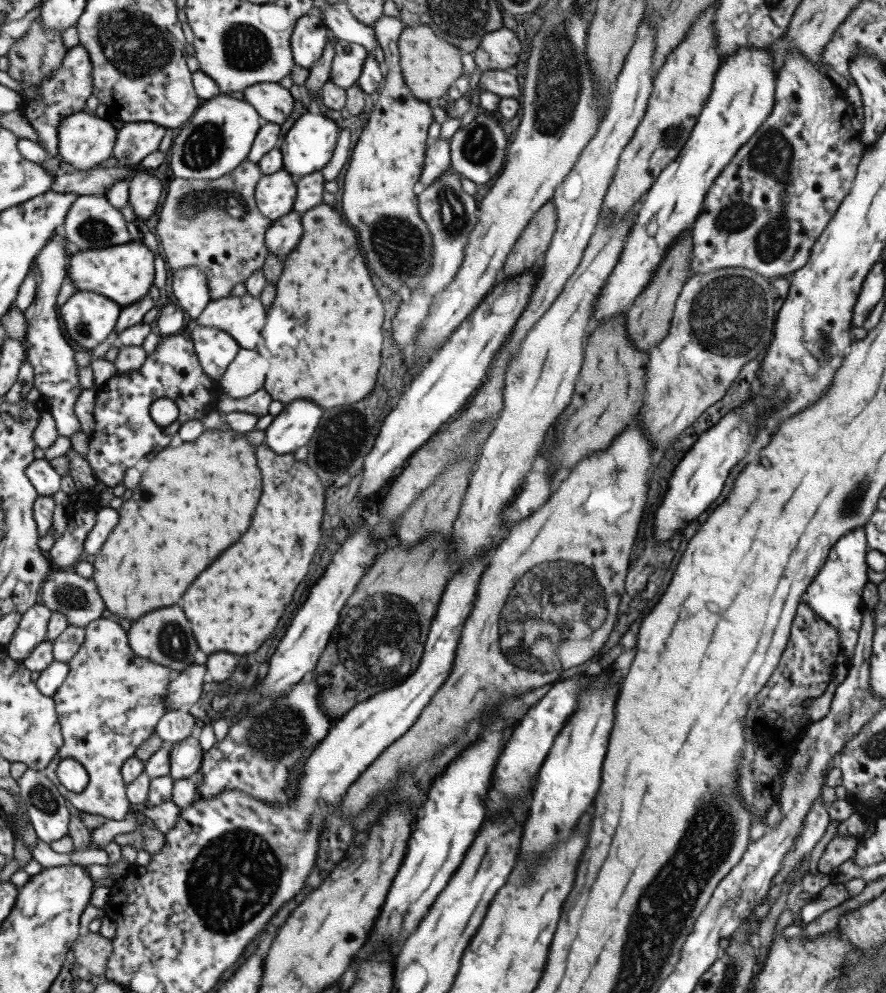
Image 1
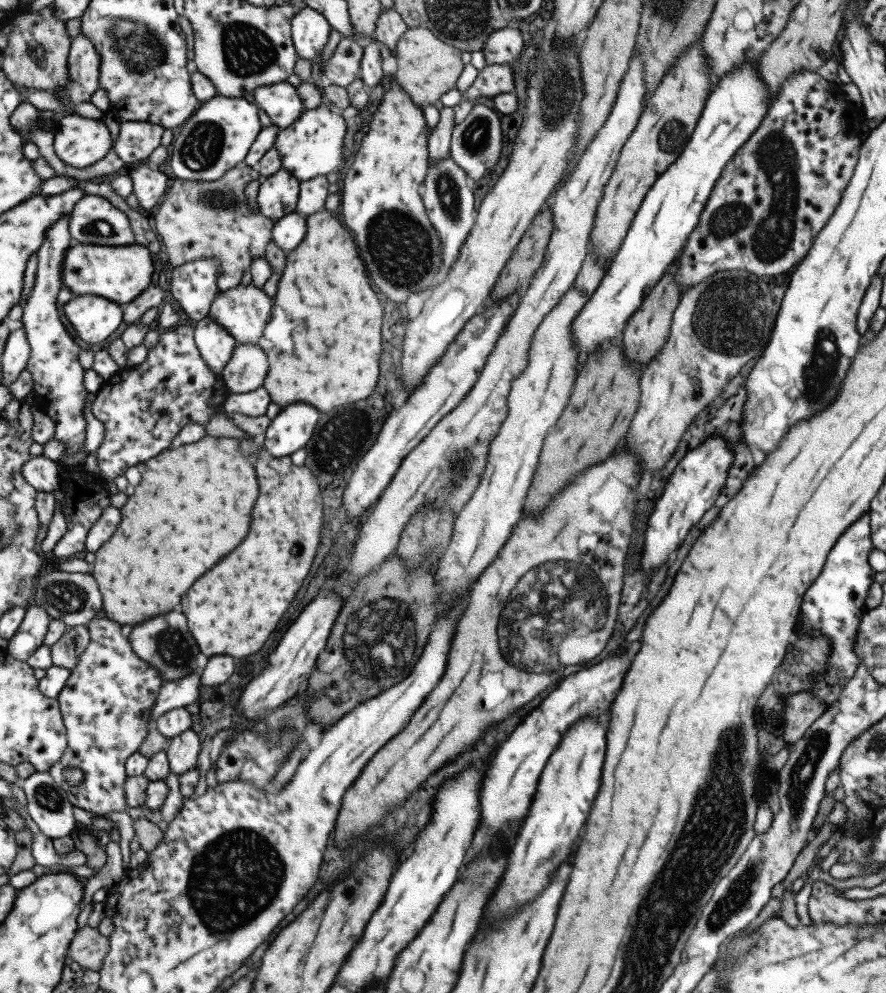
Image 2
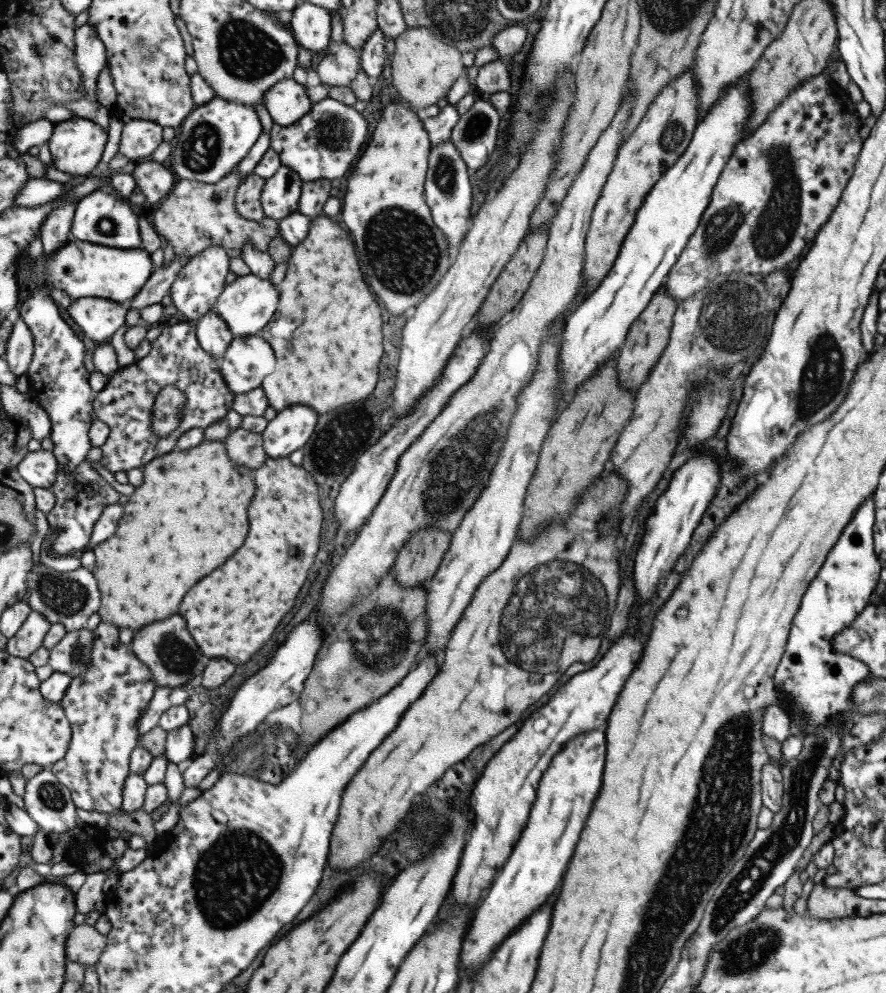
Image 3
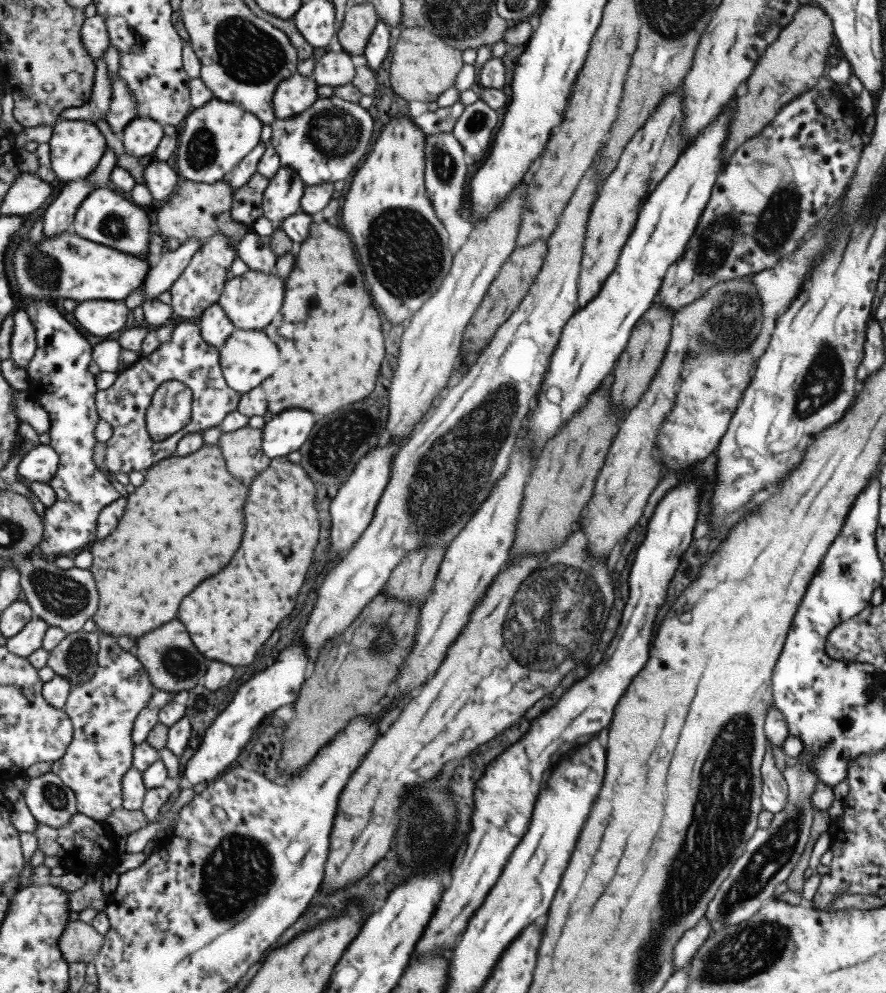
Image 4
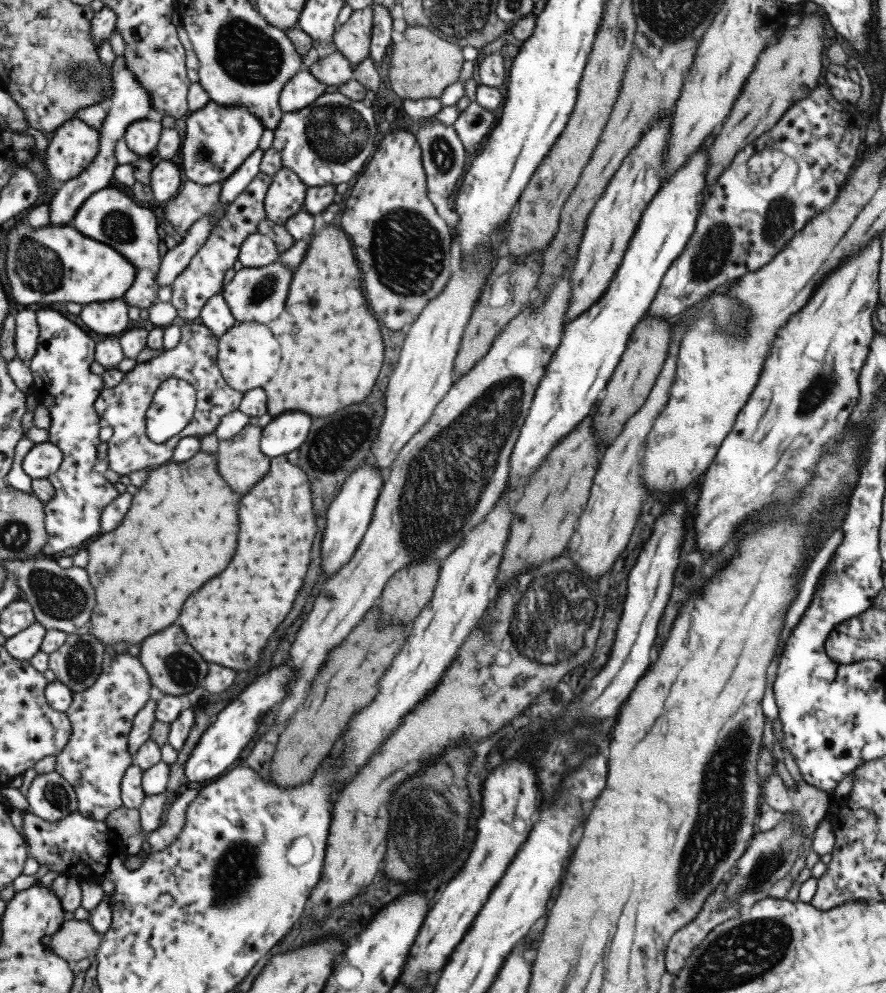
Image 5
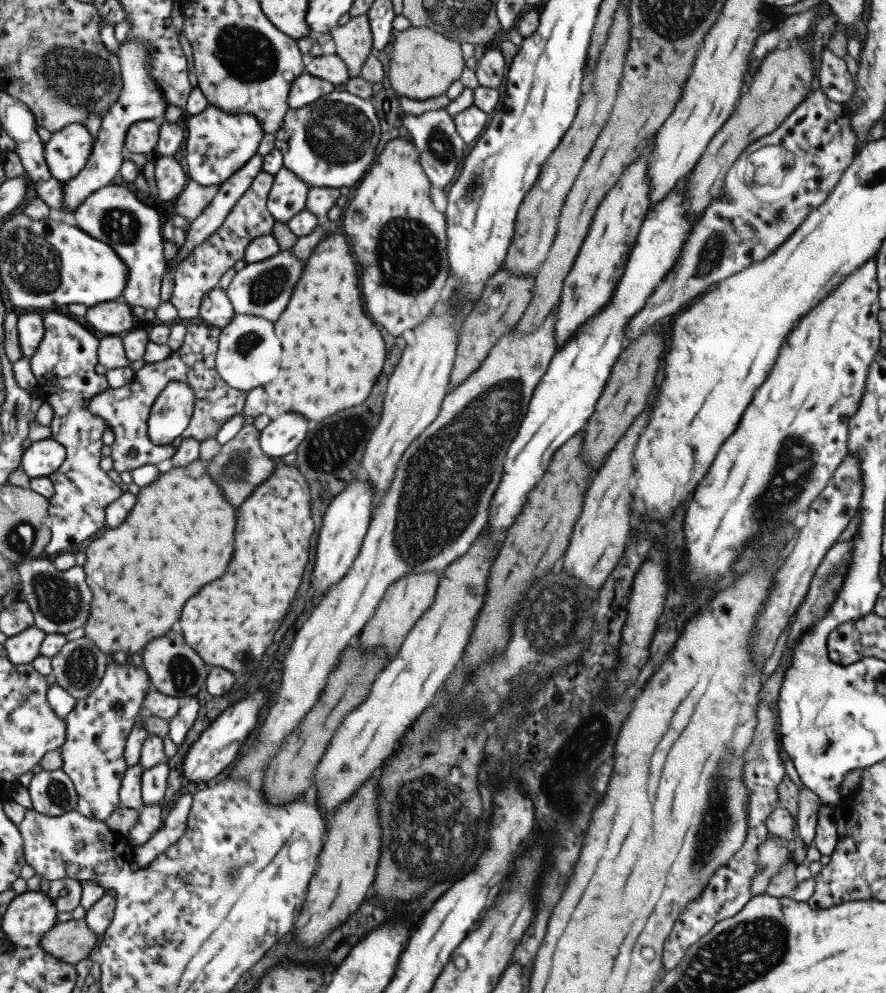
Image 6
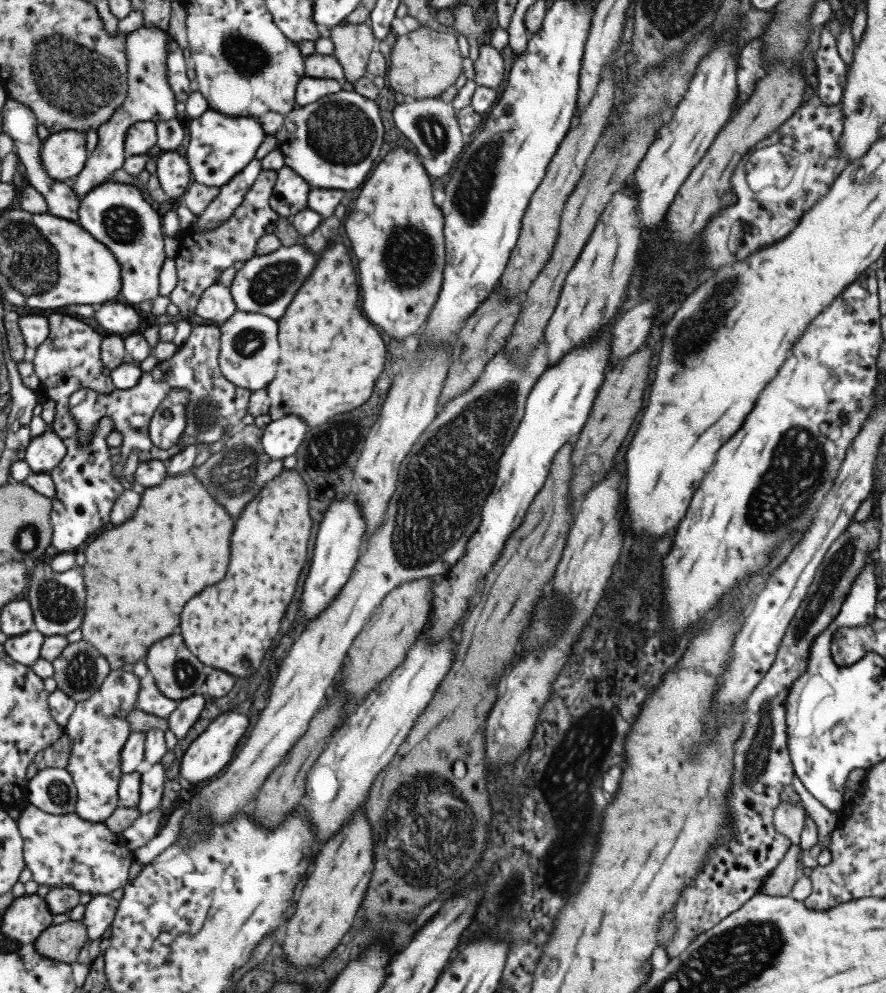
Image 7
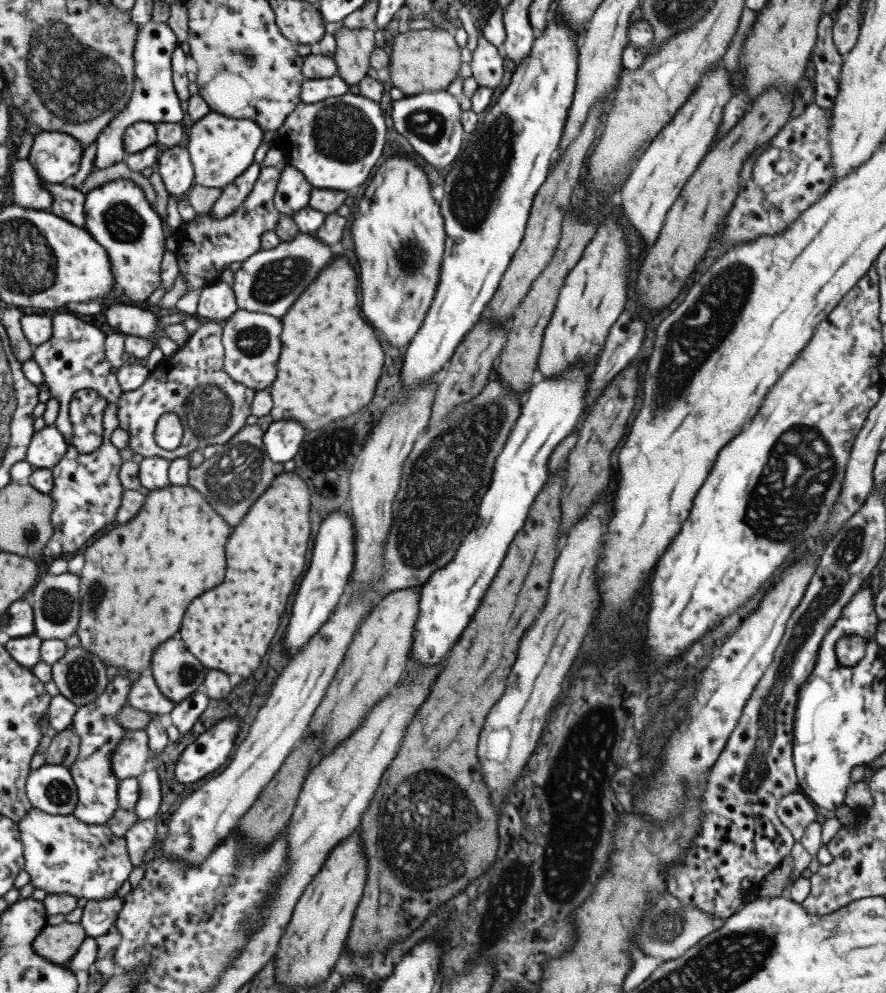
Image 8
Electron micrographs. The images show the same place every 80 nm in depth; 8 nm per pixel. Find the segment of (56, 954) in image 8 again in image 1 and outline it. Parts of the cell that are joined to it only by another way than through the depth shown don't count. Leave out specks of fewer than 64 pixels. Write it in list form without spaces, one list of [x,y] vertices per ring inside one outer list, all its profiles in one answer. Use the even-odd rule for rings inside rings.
[[[89,932],[74,942],[73,950],[77,962],[94,975],[105,977],[108,962],[114,954],[114,941],[100,932]]]

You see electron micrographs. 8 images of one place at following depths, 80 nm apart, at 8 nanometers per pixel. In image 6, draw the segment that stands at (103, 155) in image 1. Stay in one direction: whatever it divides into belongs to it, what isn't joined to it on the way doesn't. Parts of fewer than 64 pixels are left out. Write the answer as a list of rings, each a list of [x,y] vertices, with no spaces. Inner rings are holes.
[[[81,123],[67,125],[51,135],[45,143],[46,162],[52,176],[67,183],[86,169],[97,140]]]

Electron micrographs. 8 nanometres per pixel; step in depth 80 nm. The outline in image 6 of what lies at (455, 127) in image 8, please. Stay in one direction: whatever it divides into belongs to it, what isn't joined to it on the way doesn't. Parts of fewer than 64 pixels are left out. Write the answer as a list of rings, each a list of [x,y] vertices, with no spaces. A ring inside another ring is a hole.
[[[444,109],[429,110],[421,115],[404,113],[401,124],[411,134],[411,142],[418,150],[419,165],[433,188],[445,188],[456,178],[461,160],[468,147],[456,133],[452,118]]]

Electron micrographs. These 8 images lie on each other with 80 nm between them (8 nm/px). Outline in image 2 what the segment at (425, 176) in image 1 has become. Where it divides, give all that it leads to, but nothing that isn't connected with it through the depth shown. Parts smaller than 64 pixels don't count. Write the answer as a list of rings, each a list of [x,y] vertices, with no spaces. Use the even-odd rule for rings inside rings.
[[[445,106],[439,111],[437,125],[428,133],[427,163],[429,165],[433,165],[435,161],[448,156],[450,134],[453,127],[453,110]]]

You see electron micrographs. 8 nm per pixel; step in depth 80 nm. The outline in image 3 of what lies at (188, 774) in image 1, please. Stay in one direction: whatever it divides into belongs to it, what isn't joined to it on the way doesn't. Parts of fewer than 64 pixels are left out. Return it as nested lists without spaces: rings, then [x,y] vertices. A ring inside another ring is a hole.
[[[186,724],[177,730],[168,731],[165,754],[168,760],[184,770],[195,759],[195,751],[196,738],[191,726]]]

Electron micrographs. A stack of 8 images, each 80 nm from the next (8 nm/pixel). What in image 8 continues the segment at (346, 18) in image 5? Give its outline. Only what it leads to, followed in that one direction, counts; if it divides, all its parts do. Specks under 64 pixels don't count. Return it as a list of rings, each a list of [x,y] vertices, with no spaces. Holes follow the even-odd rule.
[[[341,27],[332,35],[335,42],[335,51],[332,60],[337,68],[336,75],[345,84],[353,85],[361,82],[367,64],[370,64],[369,54],[373,54],[373,32],[359,28],[349,30]]]

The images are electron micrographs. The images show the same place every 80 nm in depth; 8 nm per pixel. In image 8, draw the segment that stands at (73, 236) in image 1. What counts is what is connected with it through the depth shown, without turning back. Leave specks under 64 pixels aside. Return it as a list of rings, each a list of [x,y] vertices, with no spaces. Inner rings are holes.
[[[133,179],[115,180],[86,194],[86,228],[107,248],[118,286],[131,303],[147,300],[162,286],[162,262],[168,231],[164,219]]]

